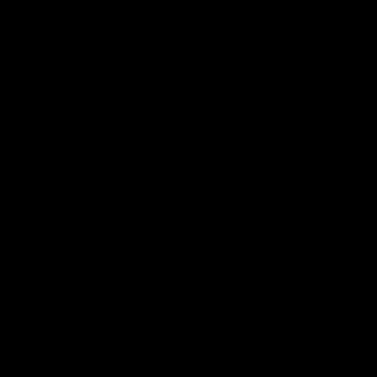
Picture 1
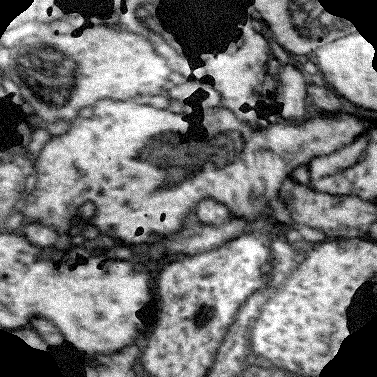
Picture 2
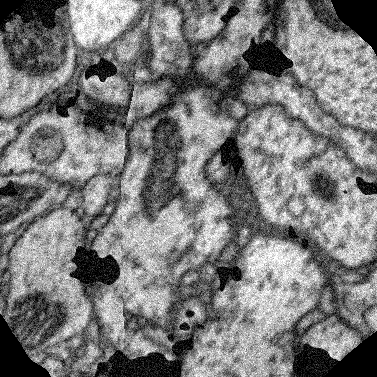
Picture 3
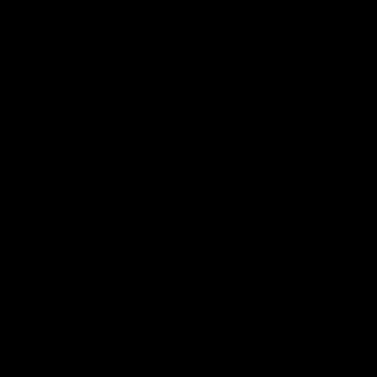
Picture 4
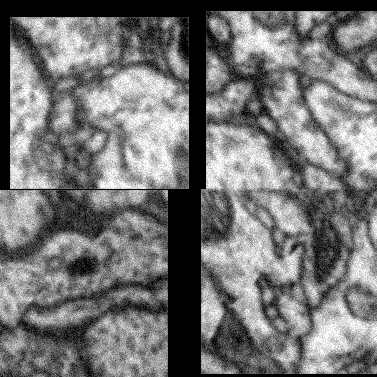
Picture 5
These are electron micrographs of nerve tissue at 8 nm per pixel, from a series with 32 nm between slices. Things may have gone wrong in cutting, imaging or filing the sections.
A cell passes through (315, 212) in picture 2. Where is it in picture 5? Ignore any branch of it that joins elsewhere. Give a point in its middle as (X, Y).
(305, 143)

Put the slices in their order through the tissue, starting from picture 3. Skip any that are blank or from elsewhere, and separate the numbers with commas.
3, 5, 2

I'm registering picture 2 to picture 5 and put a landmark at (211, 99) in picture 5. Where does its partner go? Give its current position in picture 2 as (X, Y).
(270, 265)

